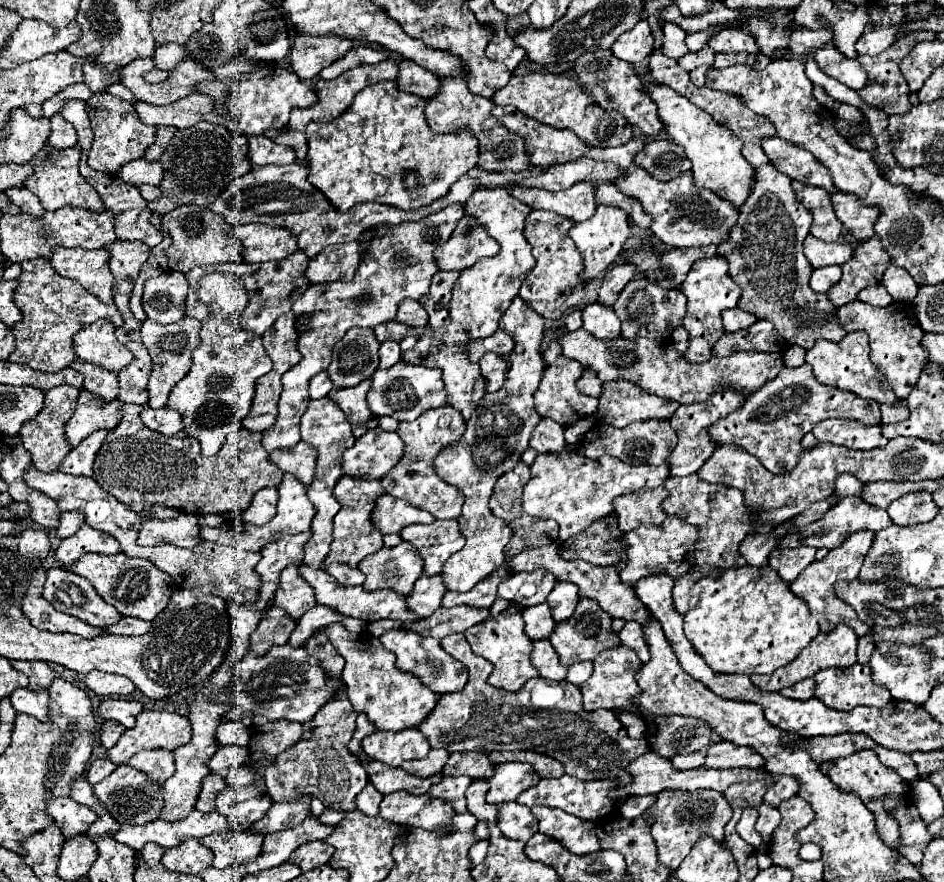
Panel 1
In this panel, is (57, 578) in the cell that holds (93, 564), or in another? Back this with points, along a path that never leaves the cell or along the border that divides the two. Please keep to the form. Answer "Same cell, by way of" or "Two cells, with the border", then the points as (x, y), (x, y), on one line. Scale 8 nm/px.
Two cells, with the border (67, 568), (68, 571), (73, 571), (88, 579), (94, 586), (94, 589), (98, 591), (100, 597), (106, 603), (113, 605), (123, 616)

